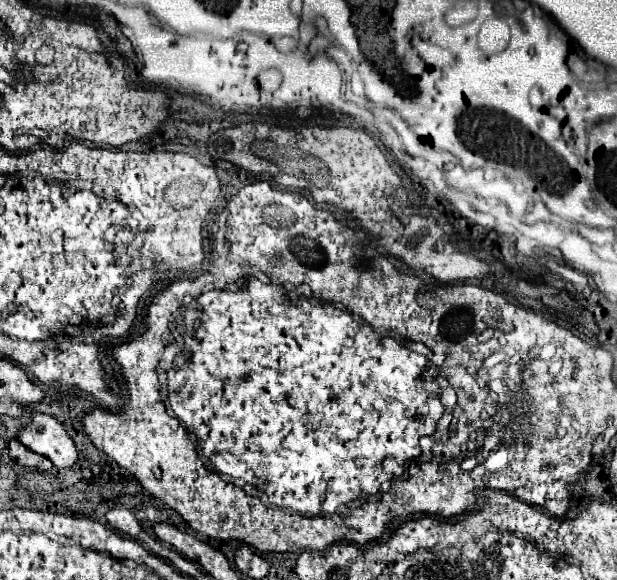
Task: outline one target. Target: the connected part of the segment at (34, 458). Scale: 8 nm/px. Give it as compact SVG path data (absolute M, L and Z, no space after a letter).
M14 438L10 442L10 458L14 462L18 462L20 466L24 466L24 468L36 468L36 470L42 470L42 472L50 470L54 466L48 458L36 454L36 452L30 452L28 448L24 448L24 444L20 444L18 438Z

